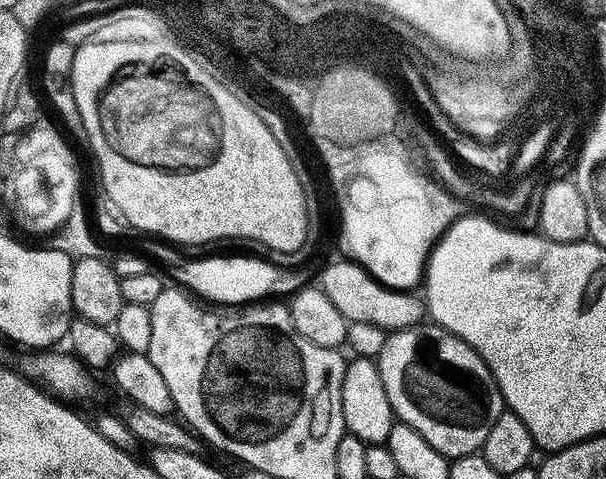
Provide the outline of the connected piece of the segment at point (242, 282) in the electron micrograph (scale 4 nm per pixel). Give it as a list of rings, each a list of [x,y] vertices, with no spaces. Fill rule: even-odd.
[[[254,255],[248,260],[211,260],[211,264],[191,264],[191,268],[179,272],[179,280],[187,280],[187,284],[191,284],[191,293],[200,301],[208,300],[203,302],[211,306],[226,306],[231,300],[247,300],[253,304],[263,301],[269,294],[294,294],[305,284],[301,273],[286,272]]]

